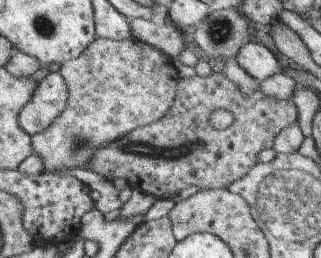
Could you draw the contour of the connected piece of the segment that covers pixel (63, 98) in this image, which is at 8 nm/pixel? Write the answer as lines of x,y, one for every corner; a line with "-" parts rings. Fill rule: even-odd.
60,72
47,74
31,94
31,100
21,108
17,122
29,136
49,128
67,106
68,92

